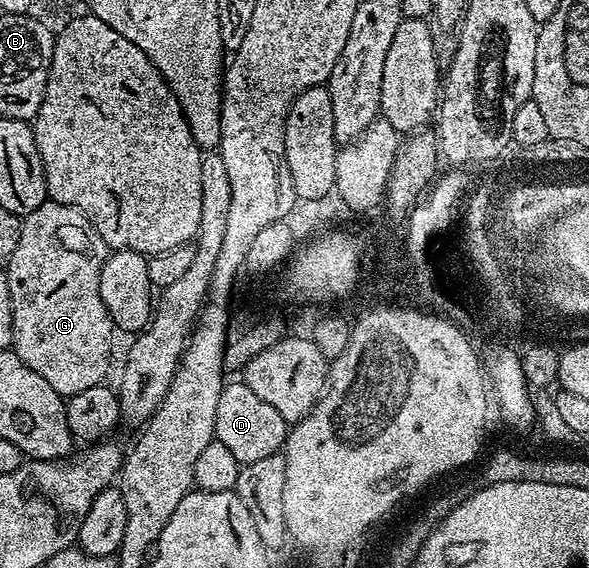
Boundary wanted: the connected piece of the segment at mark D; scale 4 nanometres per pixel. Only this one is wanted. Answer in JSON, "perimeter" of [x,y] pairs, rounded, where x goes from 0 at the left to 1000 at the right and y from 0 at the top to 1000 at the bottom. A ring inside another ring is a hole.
{"perimeter":[[[411,669],[389,671],[377,697],[370,697],[370,732],[363,732],[365,776],[384,782],[397,806],[409,817],[447,810],[460,799],[477,798],[489,769],[492,746],[452,704],[423,683]]]}

